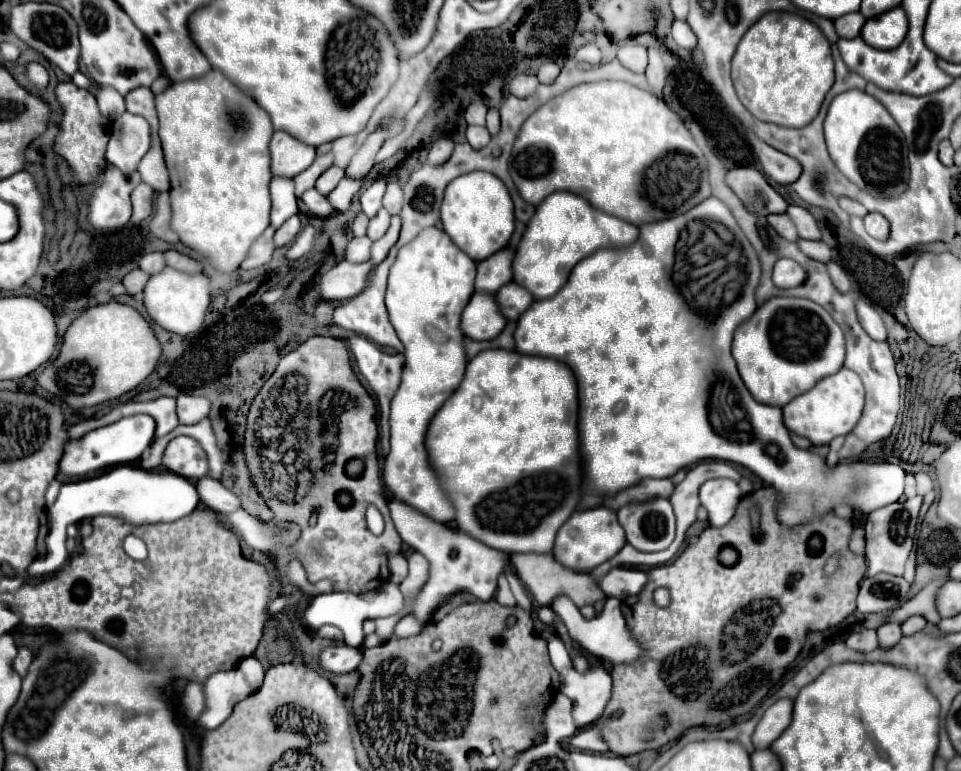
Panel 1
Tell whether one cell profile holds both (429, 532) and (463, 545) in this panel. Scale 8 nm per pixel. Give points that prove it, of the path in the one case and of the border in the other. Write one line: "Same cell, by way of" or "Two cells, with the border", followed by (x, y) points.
Same cell, by way of (446, 539)

